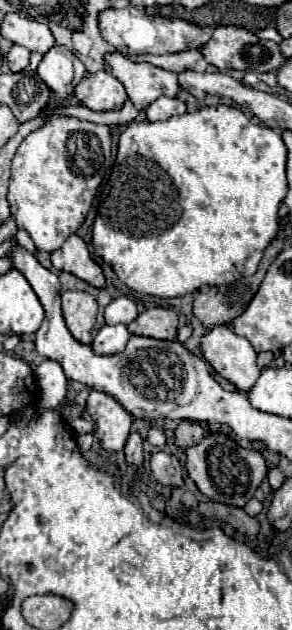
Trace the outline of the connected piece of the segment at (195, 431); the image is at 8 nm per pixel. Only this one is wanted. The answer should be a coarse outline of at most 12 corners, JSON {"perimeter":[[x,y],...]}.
{"perimeter":[[183,420],[175,430],[175,446],[187,448],[203,440],[199,422]]}

